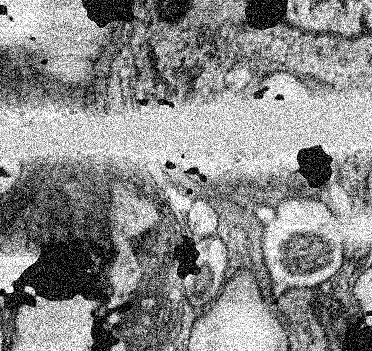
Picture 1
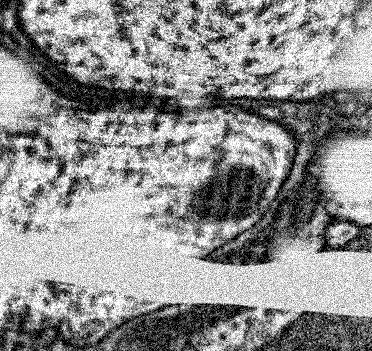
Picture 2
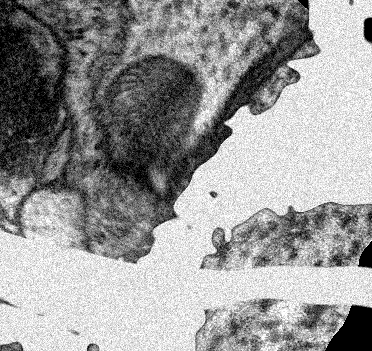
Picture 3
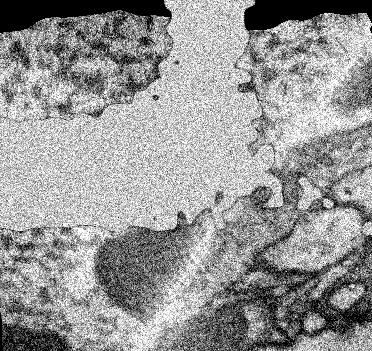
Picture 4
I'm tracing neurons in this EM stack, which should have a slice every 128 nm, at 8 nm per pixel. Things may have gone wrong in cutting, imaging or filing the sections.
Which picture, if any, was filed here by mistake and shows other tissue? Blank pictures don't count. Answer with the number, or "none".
1

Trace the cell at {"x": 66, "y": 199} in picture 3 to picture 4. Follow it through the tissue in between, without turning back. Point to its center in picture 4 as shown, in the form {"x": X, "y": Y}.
{"x": 320, "y": 239}

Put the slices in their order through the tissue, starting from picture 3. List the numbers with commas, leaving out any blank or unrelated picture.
3, 4, 2

